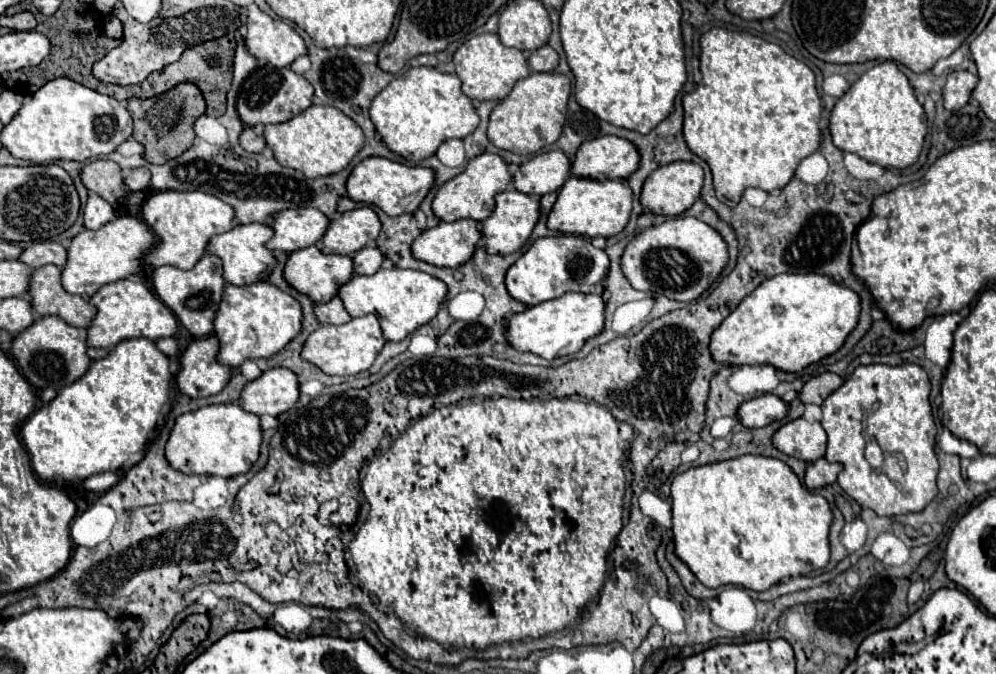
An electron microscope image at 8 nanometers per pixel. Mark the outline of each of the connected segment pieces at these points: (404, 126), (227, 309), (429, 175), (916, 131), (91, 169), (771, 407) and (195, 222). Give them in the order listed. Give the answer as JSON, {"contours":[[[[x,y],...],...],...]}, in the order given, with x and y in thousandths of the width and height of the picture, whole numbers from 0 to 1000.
{"contours":[[[[414,99],[394,117],[388,132],[373,147],[371,177],[382,197],[384,212],[412,242],[434,233],[442,212],[452,203],[466,206],[482,182],[474,150],[462,132],[462,117],[436,99]]],[[[259,417],[245,426],[227,423],[221,455],[213,476],[215,494],[221,509],[217,536],[227,545],[239,545],[243,536],[249,533],[271,530],[285,518],[289,506],[299,497],[301,476],[303,476],[301,450],[267,417]]],[[[369,233],[363,236],[347,269],[347,283],[353,298],[369,301],[382,307],[388,319],[404,319],[404,316],[416,316],[422,304],[422,298],[430,289],[432,277],[436,272],[436,254],[428,248],[412,248],[400,239],[392,239],[386,233]]],[[[888,91],[871,102],[839,150],[833,168],[833,200],[835,212],[845,224],[859,227],[861,233],[888,251],[910,251],[920,242],[926,224],[930,203],[930,171],[926,156],[920,150],[918,132],[914,129],[910,111],[898,91]]],[[[96,236],[88,242],[82,251],[80,266],[88,283],[94,283],[112,304],[127,286],[122,272],[122,251],[110,236]]],[[[769,583],[753,595],[747,595],[741,604],[739,616],[741,616],[741,625],[751,636],[769,634],[775,625],[783,625],[789,619],[789,598],[783,589]]],[[[157,283],[145,298],[143,325],[157,349],[155,366],[145,378],[145,390],[151,396],[175,393],[181,399],[193,399],[207,375],[211,352],[235,337],[233,307],[203,283]]]]}

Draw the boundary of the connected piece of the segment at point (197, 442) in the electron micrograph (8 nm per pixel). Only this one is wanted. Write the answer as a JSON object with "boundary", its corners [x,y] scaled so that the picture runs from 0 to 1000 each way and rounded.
{"boundary":[[[239,598],[207,601],[185,613],[175,625],[167,657],[169,687],[185,705],[221,705],[235,708],[247,702],[259,681],[263,657],[261,622],[245,610]]]}

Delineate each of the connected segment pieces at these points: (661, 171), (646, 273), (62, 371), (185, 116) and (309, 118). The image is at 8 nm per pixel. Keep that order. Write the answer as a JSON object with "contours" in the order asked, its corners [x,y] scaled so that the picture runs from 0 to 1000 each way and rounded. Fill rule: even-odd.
{"contours":[[[[677,239],[677,242],[665,245],[647,269],[645,286],[643,286],[643,301],[645,301],[645,307],[653,310],[657,319],[683,319],[689,310],[693,310],[695,301],[701,295],[705,269],[707,269],[707,254],[699,242]]],[[[677,322],[663,334],[643,343],[624,375],[624,402],[633,423],[643,432],[655,432],[677,447],[695,447],[703,441],[731,390],[727,355],[699,322]]],[[[44,467],[36,473],[28,488],[20,491],[12,503],[10,527],[16,536],[22,559],[36,577],[54,574],[58,580],[60,574],[66,574],[68,568],[74,568],[80,556],[84,556],[90,542],[90,533],[86,527],[86,488],[72,485],[56,467]]],[[[181,123],[175,132],[151,144],[151,147],[137,147],[133,144],[127,156],[129,168],[135,177],[135,194],[133,203],[145,215],[145,236],[149,242],[167,242],[179,230],[183,230],[195,209],[195,180],[205,171],[207,153],[201,138],[201,132],[193,123]]],[[[311,156],[291,180],[265,188],[267,215],[283,248],[303,254],[309,263],[325,263],[343,254],[363,221],[365,197],[341,162],[331,156]]]]}

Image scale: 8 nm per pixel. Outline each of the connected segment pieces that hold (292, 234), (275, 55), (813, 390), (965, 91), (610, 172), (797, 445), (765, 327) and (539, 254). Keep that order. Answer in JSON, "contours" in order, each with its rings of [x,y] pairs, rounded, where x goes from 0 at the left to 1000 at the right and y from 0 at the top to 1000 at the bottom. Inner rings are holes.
{"contours":[[[[287,310],[275,319],[275,349],[267,361],[267,369],[299,372],[317,364],[329,337],[329,322],[319,310]]],[[[255,4],[245,10],[247,52],[245,70],[257,88],[265,88],[275,99],[289,99],[297,85],[307,82],[305,58],[285,31],[273,28]]],[[[825,553],[815,559],[813,565],[807,568],[805,580],[803,580],[803,595],[807,601],[817,598],[817,601],[825,601],[825,595],[845,571],[845,559],[839,553]]],[[[974,105],[952,108],[952,120],[948,126],[948,162],[952,165],[966,162],[972,153],[980,123],[982,123],[982,114],[976,111]]],[[[606,200],[582,215],[572,257],[592,266],[629,266],[641,251],[641,242],[641,224],[633,209]]],[[[801,619],[785,631],[777,642],[775,657],[781,669],[813,687],[827,675],[829,639],[825,636],[823,628],[811,628],[807,619]]],[[[785,405],[773,414],[767,414],[753,438],[749,438],[741,455],[733,461],[733,467],[717,488],[713,500],[713,524],[715,533],[729,542],[775,542],[783,550],[801,553],[809,542],[823,536],[829,527],[835,527],[849,503],[849,497],[859,485],[863,464],[863,441],[829,408],[797,408]],[[777,453],[785,453],[787,464],[779,467],[775,461]]],[[[560,349],[560,352],[542,352],[530,372],[510,399],[508,429],[512,441],[526,453],[538,453],[550,444],[558,444],[570,432],[598,435],[596,423],[602,423],[610,405],[610,378],[604,369],[598,369],[592,355],[580,349]]]]}

